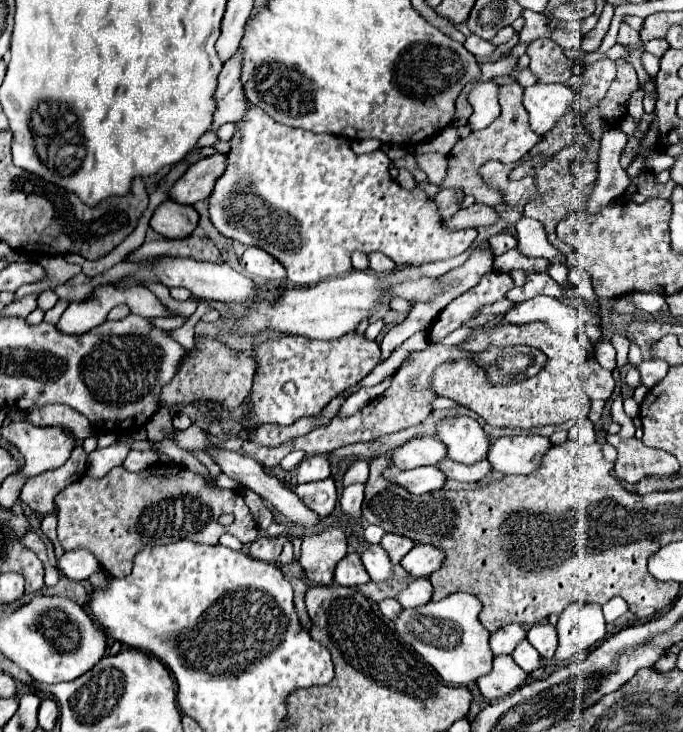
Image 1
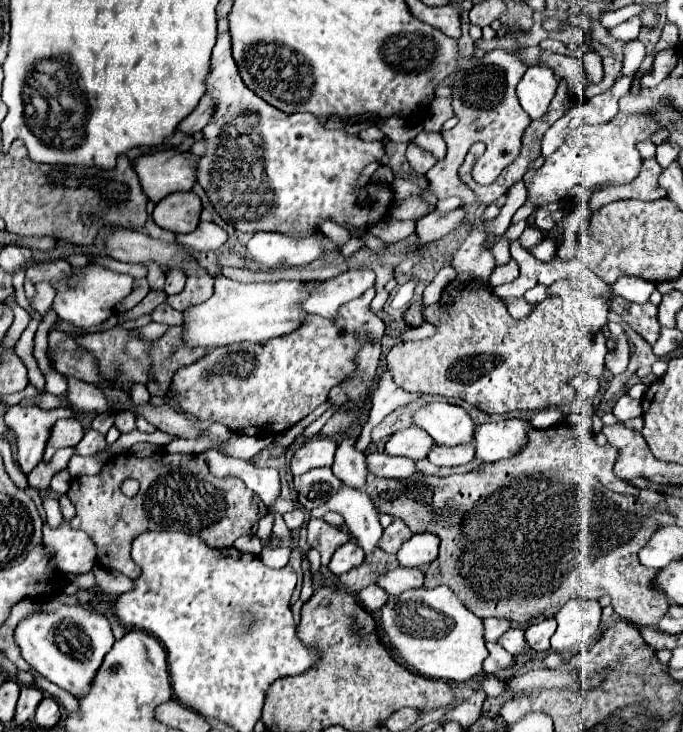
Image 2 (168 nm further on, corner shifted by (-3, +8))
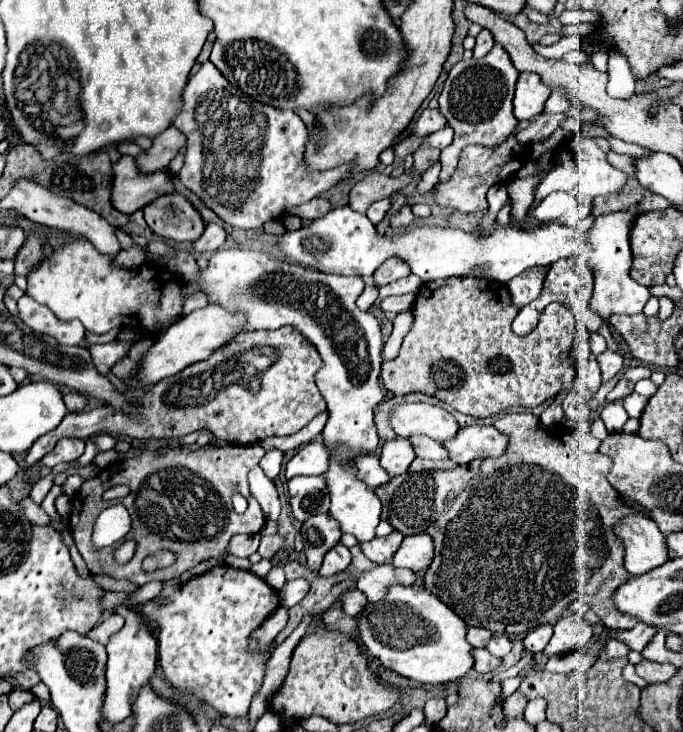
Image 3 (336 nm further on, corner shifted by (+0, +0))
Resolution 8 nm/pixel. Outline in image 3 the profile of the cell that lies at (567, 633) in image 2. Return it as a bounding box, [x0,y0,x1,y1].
[544,612,592,658]

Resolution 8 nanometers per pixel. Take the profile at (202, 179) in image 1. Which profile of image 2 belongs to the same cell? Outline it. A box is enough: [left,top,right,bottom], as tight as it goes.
[133,148,197,202]

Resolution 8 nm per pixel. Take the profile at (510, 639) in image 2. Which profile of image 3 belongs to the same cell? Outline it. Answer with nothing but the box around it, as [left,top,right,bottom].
[486,636,512,658]

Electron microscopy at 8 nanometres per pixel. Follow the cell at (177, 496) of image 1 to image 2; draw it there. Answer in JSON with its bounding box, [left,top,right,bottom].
[67,454,267,578]

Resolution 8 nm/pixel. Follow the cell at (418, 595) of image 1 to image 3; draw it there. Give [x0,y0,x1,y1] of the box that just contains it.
[358,564,416,602]

